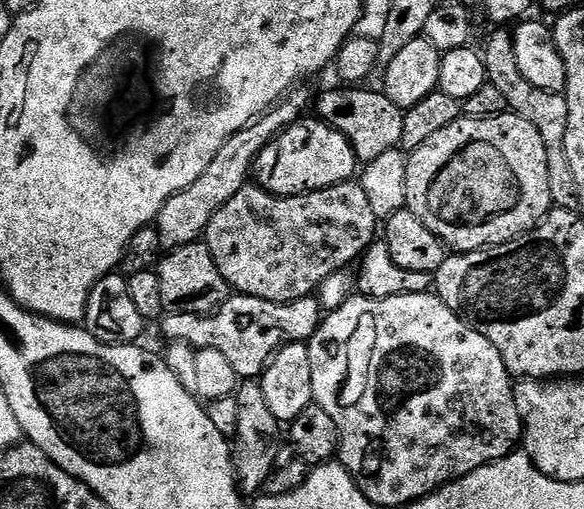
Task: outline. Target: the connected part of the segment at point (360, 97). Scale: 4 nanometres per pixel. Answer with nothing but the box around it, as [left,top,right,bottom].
[316,87,405,163]

